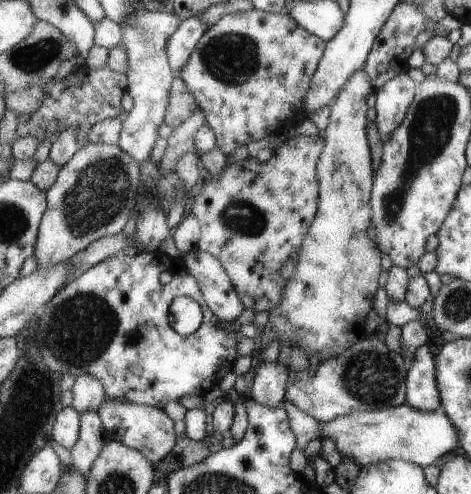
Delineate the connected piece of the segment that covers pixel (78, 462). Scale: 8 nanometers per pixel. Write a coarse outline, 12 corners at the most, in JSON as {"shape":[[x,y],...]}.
{"shape":[[98,411],[81,413],[80,437],[70,452],[87,478],[109,440]]}

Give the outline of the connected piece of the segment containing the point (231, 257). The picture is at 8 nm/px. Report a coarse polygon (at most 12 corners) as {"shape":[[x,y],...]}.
{"shape":[[324,140],[228,162],[186,213],[243,308],[282,300]]}

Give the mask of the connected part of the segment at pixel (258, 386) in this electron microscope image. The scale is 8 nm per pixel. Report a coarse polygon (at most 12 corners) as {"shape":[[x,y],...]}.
{"shape":[[261,361],[250,398],[268,407],[282,404],[288,368]]}

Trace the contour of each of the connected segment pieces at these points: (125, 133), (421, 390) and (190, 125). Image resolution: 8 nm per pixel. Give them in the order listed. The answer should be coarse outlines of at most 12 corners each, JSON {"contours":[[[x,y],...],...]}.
{"contours":[[[134,6],[122,26],[127,112],[118,144],[142,163],[173,74],[177,15]],[[427,344],[407,369],[407,406],[437,412],[439,392]],[[196,108],[172,128],[157,163],[165,175],[176,170],[177,159],[194,151],[194,134],[204,116]]]}

